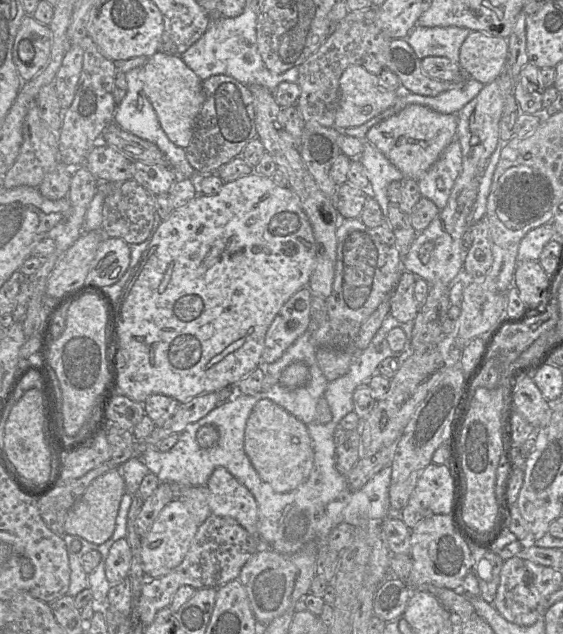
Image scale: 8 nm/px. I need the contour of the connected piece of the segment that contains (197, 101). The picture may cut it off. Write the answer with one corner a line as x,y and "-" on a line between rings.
157,51
142,67
143,91
151,102
160,125
176,146
185,149
192,139
196,117
204,102
202,81
183,62
180,55

